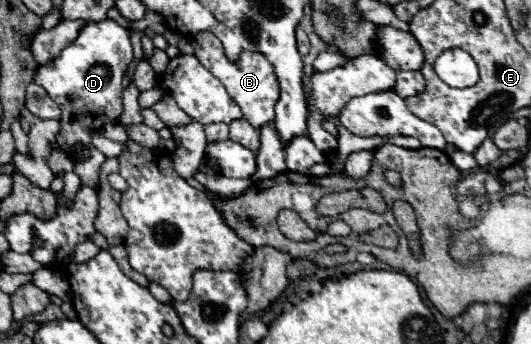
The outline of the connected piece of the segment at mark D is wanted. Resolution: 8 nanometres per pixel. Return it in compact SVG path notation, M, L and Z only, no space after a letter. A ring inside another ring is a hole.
M106 18L102 22L88 22L80 30L80 36L70 46L66 46L60 56L38 66L34 82L42 86L62 110L56 142L60 150L72 150L74 162L84 162L90 158L92 132L100 132L106 124L120 120L124 112L122 78L130 62L132 44L128 30ZM76 144L82 148L76 148Z

